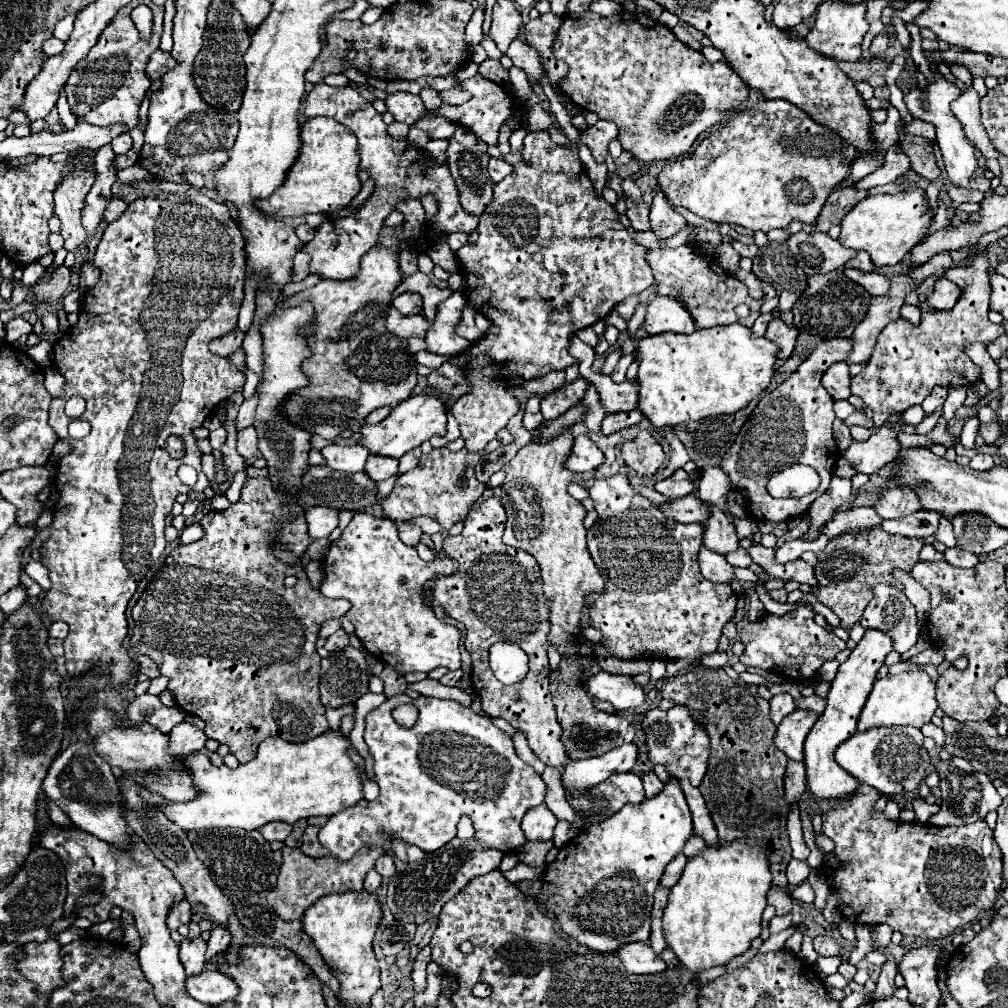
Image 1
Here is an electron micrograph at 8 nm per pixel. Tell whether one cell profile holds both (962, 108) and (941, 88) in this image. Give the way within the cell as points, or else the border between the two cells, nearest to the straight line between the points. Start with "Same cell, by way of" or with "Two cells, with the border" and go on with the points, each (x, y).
Two cells, with the border (961, 90), (959, 98), (951, 104), (951, 110), (961, 121), (961, 124), (963, 124), (966, 135), (968, 135), (969, 140), (971, 140), (976, 148)

